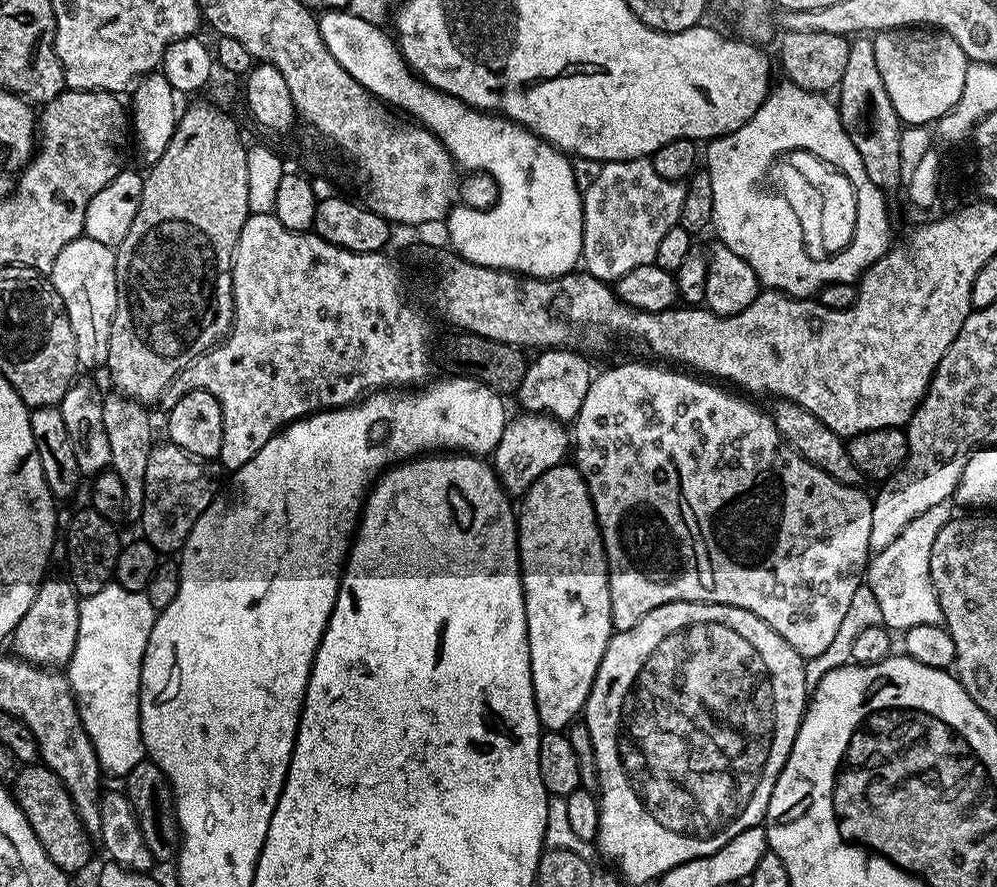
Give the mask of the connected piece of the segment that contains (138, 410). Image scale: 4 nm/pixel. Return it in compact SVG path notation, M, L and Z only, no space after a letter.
M108 394L102 406L102 423L106 426L106 438L110 441L111 471L122 478L122 486L126 489L126 516L132 522L139 521L142 510L142 498L146 490L146 462L150 462L150 450L154 446L152 440L152 420L148 417L149 409L128 396Z

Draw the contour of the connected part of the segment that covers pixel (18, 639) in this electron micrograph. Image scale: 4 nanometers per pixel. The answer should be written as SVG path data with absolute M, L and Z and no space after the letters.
M46 578L40 583L30 610L22 614L22 622L13 630L10 637L11 651L29 664L41 666L64 666L74 654L74 642L78 642L78 610L81 597L76 595L72 581L67 578L52 580Z

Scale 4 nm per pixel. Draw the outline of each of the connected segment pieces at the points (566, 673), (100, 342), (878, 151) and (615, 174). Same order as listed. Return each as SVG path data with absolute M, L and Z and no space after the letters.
M565 462L546 470L524 493L518 504L518 523L516 526L516 542L520 546L520 580L524 583L524 605L526 606L526 626L530 642L530 670L534 698L541 725L548 730L564 730L583 713L584 704L588 701L590 690L594 686L594 678L598 674L598 666L602 662L602 654L606 654L606 646L614 635L612 615L610 614L610 582L608 581L608 559L604 553L604 540L600 537L600 527L596 521L596 511L588 493L582 474L571 463Z
M79 236L74 242L70 242L70 246L62 246L62 254L54 258L50 279L70 318L80 368L103 369L108 362L110 326L118 302L115 251L102 242L94 242L94 238Z
M860 34L849 43L850 55L846 58L846 70L842 74L842 82L838 89L838 107L842 130L854 142L854 150L858 150L858 158L862 158L862 166L868 175L867 183L876 188L901 187L900 168L900 133L902 121L894 110L894 102L890 102L890 94L886 94L886 86L882 82L882 73L878 71L878 62L874 58L874 46L867 35Z
M648 158L609 160L599 168L592 185L582 192L582 264L594 278L615 282L622 274L630 274L634 266L655 261L658 242L662 242L666 230L680 223L684 184L662 178Z

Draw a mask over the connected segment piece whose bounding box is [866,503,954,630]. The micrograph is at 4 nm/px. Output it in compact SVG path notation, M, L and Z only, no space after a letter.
M947 503L930 506L930 510L926 510L926 514L918 514L918 518L914 518L914 522L910 522L906 530L902 530L902 534L890 542L890 546L871 557L866 569L866 584L878 598L883 627L907 630L914 626L943 624L942 606L938 602L930 574L930 550L934 550L934 538L938 538L938 530L942 530L942 526L946 526L946 522L954 515L953 509L948 507Z

